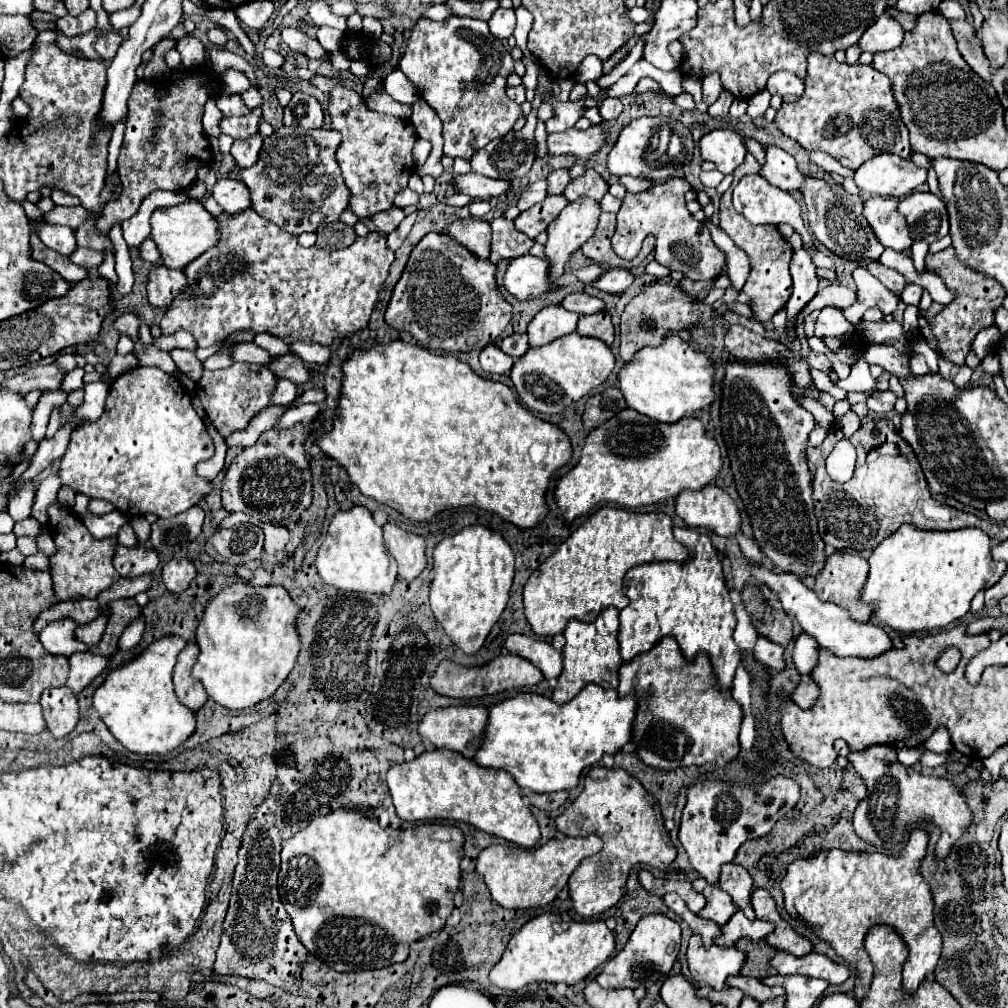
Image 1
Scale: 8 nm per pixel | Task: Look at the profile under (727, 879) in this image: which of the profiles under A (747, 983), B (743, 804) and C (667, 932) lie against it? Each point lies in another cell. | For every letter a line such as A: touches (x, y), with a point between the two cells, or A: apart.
A: apart
B: touches (720, 870)
C: apart

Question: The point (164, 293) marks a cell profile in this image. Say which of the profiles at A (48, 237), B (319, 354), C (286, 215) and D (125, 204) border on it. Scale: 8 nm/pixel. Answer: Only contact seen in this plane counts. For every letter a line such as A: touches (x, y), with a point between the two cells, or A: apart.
A: apart
B: apart
C: apart
D: apart

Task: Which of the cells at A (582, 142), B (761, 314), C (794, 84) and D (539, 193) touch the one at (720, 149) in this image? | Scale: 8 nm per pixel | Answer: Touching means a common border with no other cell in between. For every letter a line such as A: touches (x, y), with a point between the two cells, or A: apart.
A: apart
B: touches (740, 164)
C: apart
D: apart

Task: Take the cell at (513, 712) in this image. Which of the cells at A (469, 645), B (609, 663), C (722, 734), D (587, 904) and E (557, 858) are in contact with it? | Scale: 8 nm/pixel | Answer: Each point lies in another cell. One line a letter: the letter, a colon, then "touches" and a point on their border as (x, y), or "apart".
A: apart
B: touches (579, 691)
C: touches (636, 708)
D: touches (591, 767)
E: apart

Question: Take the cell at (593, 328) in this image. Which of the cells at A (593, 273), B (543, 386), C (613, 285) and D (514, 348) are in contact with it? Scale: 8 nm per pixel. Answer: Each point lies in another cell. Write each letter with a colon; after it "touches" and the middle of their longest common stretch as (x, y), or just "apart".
A: apart
B: touches (592, 336)
C: apart
D: apart

